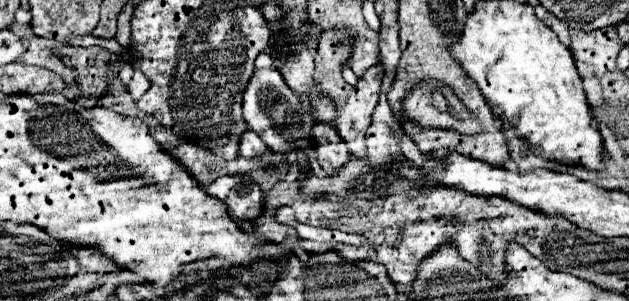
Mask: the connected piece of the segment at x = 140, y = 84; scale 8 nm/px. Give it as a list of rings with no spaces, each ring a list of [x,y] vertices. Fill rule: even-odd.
[[[134,70],[134,78],[132,78],[130,86],[128,86],[130,96],[132,96],[134,100],[138,100],[138,98],[148,90],[148,88],[150,88],[150,80],[146,80],[146,76],[142,76],[142,72]]]

